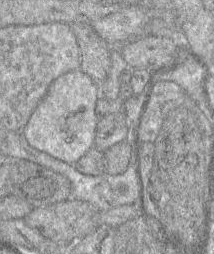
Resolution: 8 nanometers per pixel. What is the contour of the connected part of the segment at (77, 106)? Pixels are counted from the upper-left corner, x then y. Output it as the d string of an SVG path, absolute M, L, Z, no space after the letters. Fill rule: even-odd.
M81 69L64 73L51 83L20 133L33 148L74 165L91 147L94 147L98 122L95 107L100 97L99 87Z

